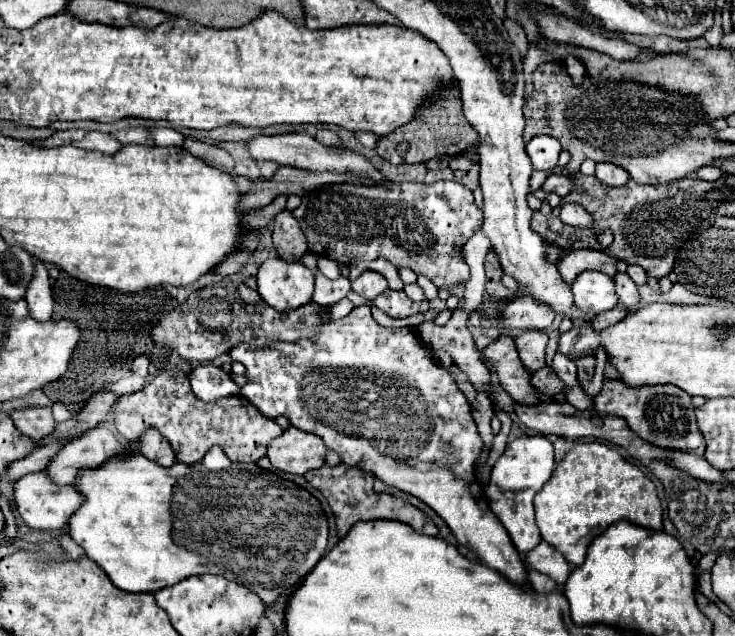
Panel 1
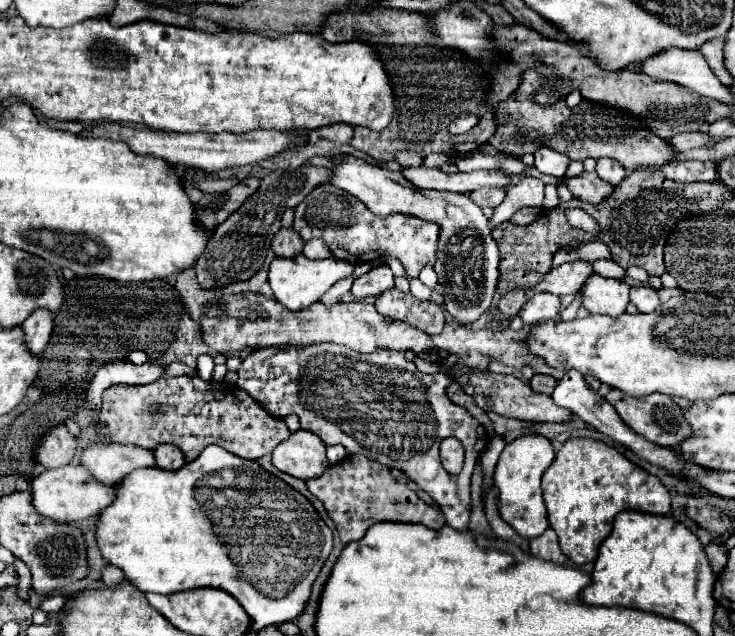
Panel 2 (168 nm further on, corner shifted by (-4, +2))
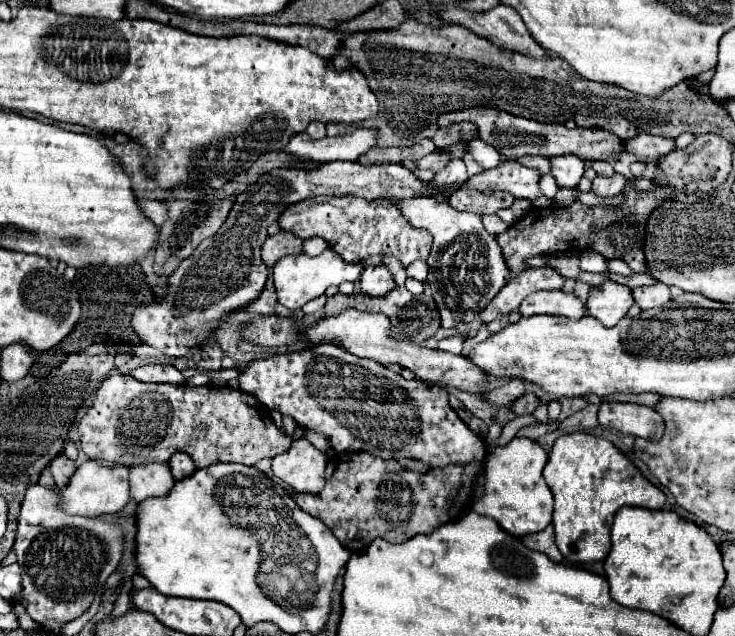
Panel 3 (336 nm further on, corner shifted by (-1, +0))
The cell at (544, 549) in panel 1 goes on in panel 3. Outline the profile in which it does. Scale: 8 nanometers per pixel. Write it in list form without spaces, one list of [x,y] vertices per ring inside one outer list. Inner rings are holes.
[[[551,524],[545,530],[541,530],[541,532],[533,532],[529,536],[523,536],[523,544],[529,546],[531,550],[547,554],[553,562],[563,562],[563,554],[555,546],[555,534],[553,534],[553,526]]]

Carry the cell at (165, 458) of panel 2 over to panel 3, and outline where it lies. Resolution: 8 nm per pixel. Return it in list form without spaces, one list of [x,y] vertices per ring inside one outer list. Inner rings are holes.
[[[175,454],[171,460],[169,460],[169,468],[175,476],[175,480],[183,480],[183,478],[189,478],[197,468],[193,464],[193,460],[189,458],[189,454]]]

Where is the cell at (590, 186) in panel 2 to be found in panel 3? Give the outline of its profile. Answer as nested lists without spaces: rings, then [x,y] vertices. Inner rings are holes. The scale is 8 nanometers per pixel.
[[[617,172],[611,178],[597,176],[593,180],[593,192],[597,196],[615,196],[615,194],[619,194],[625,188],[625,182],[627,182],[625,176],[623,174],[617,174]]]

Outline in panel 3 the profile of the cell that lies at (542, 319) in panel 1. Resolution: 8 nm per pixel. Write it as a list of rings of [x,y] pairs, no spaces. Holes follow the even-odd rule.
[[[533,292],[529,294],[523,304],[519,306],[521,316],[535,316],[535,314],[561,314],[571,320],[585,316],[585,306],[575,294],[567,292]]]

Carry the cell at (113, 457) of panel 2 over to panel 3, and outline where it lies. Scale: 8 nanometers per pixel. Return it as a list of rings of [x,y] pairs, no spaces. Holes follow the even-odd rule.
[[[145,464],[131,468],[131,498],[143,502],[171,492],[175,478],[167,464]]]

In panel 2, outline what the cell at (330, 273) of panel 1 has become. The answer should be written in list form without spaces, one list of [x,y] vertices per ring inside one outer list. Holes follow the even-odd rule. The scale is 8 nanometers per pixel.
[[[310,240],[310,242],[306,242],[302,254],[306,258],[310,258],[310,260],[324,260],[324,258],[330,256],[328,246],[324,244],[324,240]]]

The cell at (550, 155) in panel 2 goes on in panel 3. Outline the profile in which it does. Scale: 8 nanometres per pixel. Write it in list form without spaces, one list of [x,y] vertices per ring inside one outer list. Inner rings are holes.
[[[557,156],[551,158],[551,174],[557,178],[561,186],[577,188],[579,180],[583,178],[585,162],[577,156]]]

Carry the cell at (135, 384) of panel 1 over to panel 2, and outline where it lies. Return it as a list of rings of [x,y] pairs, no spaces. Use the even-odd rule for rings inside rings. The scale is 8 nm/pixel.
[[[173,362],[166,365],[163,374],[160,378],[170,378],[188,374],[190,376],[197,376],[196,369],[190,368],[188,365],[181,362]]]

